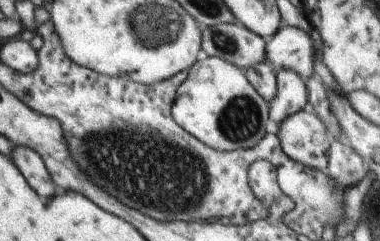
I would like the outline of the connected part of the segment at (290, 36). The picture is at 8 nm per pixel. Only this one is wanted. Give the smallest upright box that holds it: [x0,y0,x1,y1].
[265,21,316,81]

